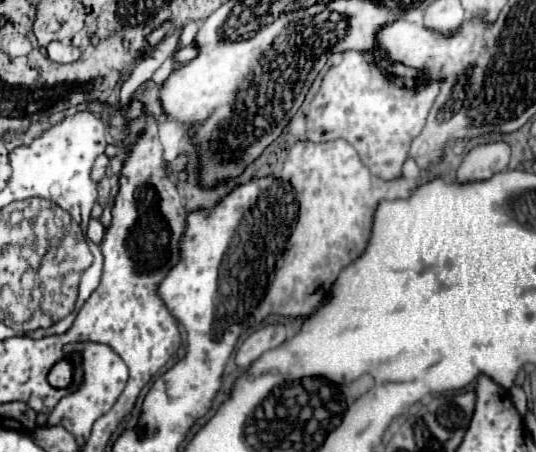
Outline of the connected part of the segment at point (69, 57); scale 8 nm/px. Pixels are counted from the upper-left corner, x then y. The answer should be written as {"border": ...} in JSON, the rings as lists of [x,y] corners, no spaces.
{"border":[[[57,40],[47,46],[47,52],[49,52],[49,58],[53,62],[59,62],[59,64],[69,64],[69,62],[75,62],[79,58],[77,46],[63,44],[63,42],[57,42]]]}

